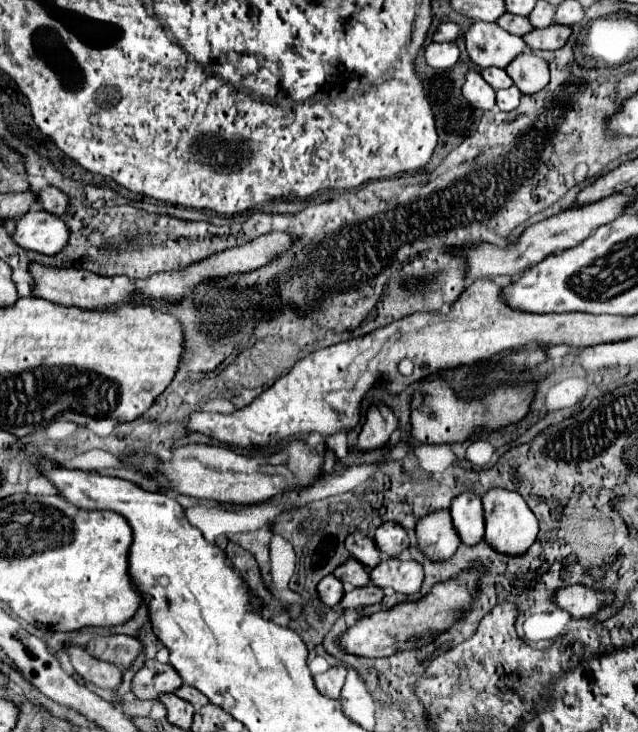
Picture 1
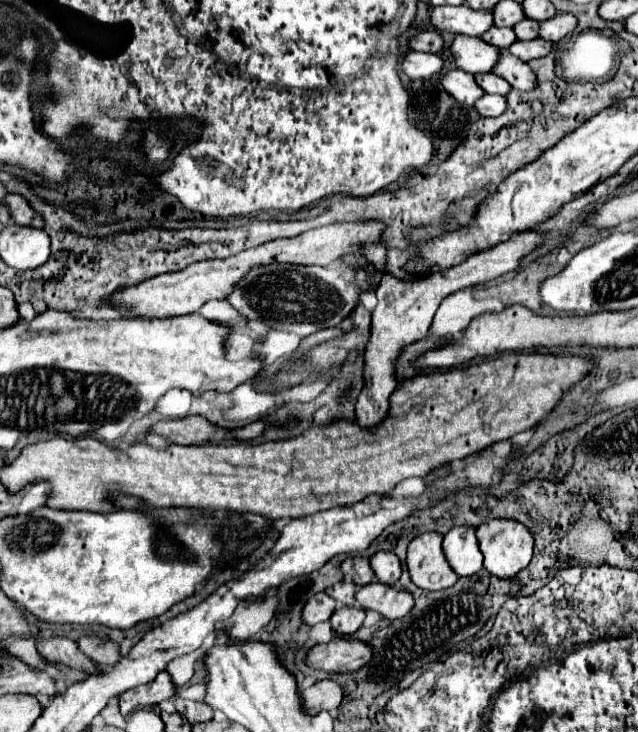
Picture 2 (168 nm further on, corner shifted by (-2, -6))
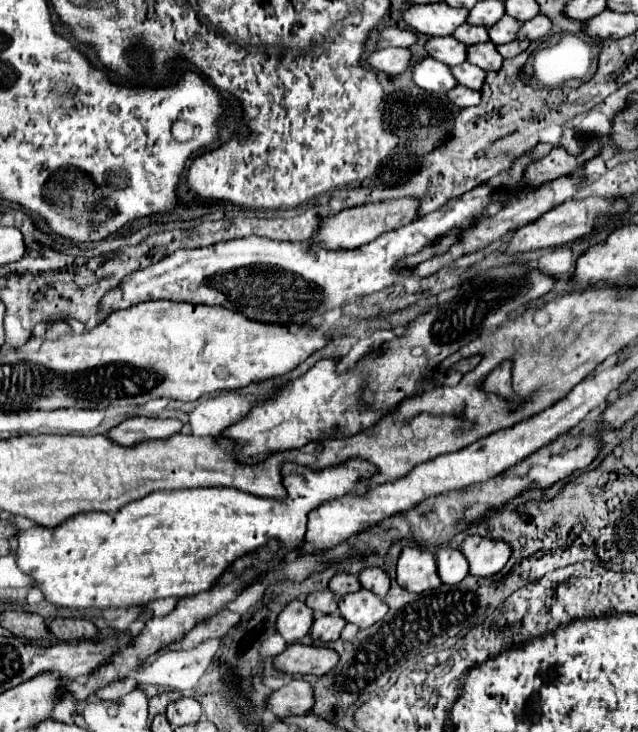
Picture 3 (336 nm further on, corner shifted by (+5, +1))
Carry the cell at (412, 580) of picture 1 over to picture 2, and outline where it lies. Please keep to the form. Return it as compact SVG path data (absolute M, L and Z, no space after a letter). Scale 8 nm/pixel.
M377 581L357 589L355 601L365 611L377 611L381 617L393 621L403 617L407 611L411 611L411 595L407 591L401 591L397 585L387 589L387 585L379 585Z

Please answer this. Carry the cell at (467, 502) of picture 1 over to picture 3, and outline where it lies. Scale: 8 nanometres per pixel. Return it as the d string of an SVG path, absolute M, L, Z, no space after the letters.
M440 548L436 564L444 584L458 584L468 574L468 560L460 554L460 548Z

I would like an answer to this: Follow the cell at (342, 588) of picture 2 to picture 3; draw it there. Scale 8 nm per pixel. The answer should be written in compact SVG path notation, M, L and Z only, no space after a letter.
M320 590L320 592L312 592L306 598L306 604L322 614L338 614L338 602L336 596L332 594L332 590Z

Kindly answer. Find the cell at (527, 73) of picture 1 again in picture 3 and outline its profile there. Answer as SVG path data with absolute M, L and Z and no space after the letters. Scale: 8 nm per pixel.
M484 42L468 46L468 62L490 72L490 70L500 70L504 58L500 58L500 52L496 50L494 42Z

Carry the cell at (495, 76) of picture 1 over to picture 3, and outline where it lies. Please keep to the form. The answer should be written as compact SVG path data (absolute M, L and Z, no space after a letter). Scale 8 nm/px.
M464 62L460 66L454 66L452 68L452 74L456 76L456 80L462 84L462 86L468 86L468 88L474 88L474 90L482 90L484 86L484 80L486 80L486 72L472 66L470 62Z

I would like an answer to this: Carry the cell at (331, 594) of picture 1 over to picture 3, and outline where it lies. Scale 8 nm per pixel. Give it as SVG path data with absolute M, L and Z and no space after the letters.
M292 600L278 616L276 628L286 638L286 642L292 644L310 632L312 622L314 622L314 610L308 610L306 602L302 600Z

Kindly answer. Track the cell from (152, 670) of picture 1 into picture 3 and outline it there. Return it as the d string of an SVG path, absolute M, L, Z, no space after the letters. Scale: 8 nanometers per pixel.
M126 678L126 680L118 680L118 682L106 686L104 690L98 690L96 696L102 698L102 700L106 700L106 702L116 702L122 696L126 696L128 692L132 692L134 688L138 688L138 682L134 678Z

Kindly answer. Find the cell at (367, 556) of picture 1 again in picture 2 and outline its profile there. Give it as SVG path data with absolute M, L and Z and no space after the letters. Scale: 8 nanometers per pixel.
M347 557L341 563L341 571L343 571L343 575L351 577L351 581L357 587L365 587L365 585L373 583L373 579L375 579L375 575L371 573L369 559L365 559L365 557Z

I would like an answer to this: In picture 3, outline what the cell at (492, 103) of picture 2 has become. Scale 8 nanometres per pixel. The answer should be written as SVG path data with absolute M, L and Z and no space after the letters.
M456 86L454 90L448 92L448 98L460 108L470 108L470 106L480 104L480 92L468 90L466 86Z

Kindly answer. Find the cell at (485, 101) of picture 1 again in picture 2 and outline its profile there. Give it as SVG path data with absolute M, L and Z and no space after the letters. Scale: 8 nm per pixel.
M453 69L447 73L439 75L441 87L461 105L471 107L475 103L475 99L479 99L479 95L485 95L483 89L479 89L479 85L475 85L473 75L463 73L461 69Z

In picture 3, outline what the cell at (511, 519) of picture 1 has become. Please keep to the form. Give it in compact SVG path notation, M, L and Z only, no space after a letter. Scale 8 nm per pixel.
M480 534L466 536L460 550L468 558L470 574L474 576L492 576L500 572L512 556L512 548L506 540L488 538Z

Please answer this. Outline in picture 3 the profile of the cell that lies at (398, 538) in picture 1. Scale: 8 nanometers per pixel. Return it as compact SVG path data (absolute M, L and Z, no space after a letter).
M380 566L364 568L364 570L360 572L360 582L362 582L364 588L372 590L374 594L378 594L378 596L382 596L382 598L386 596L386 592L388 592L388 588L390 588L390 576L388 576L386 570L380 568Z

